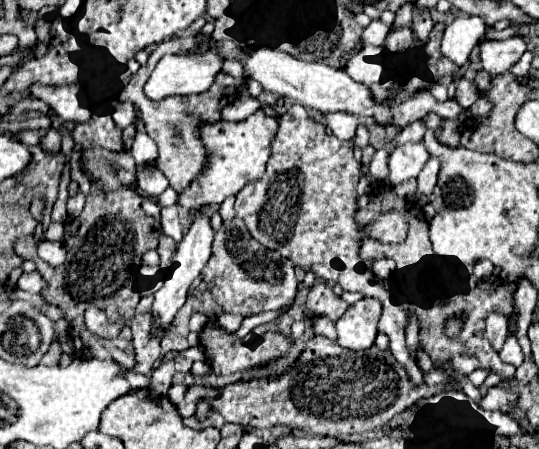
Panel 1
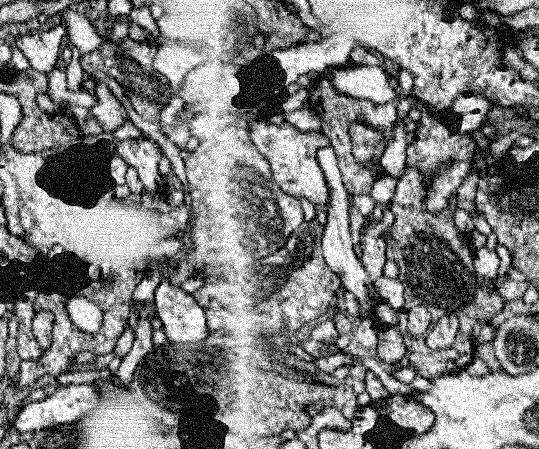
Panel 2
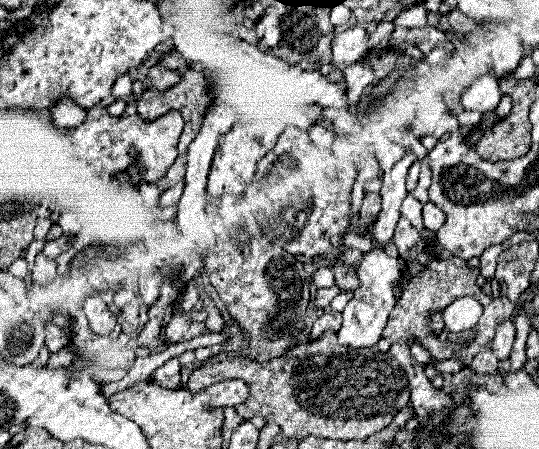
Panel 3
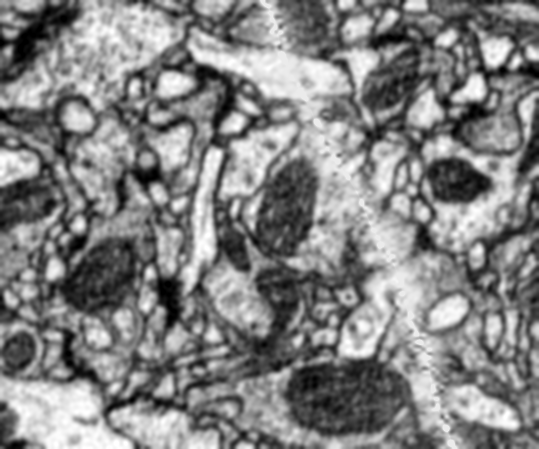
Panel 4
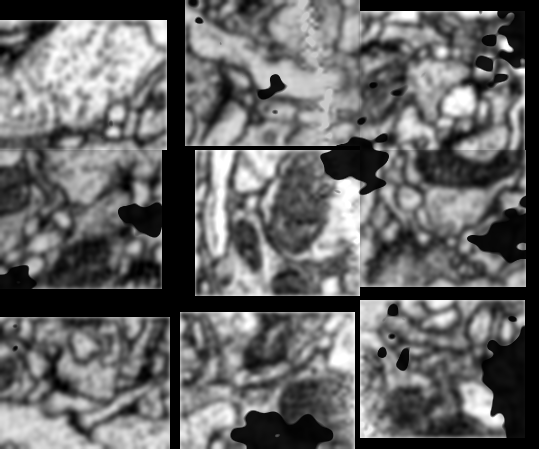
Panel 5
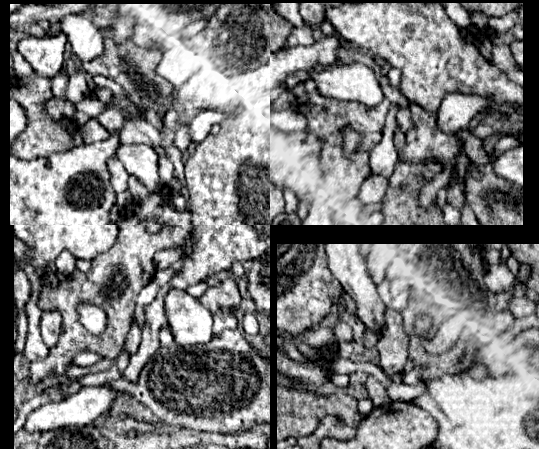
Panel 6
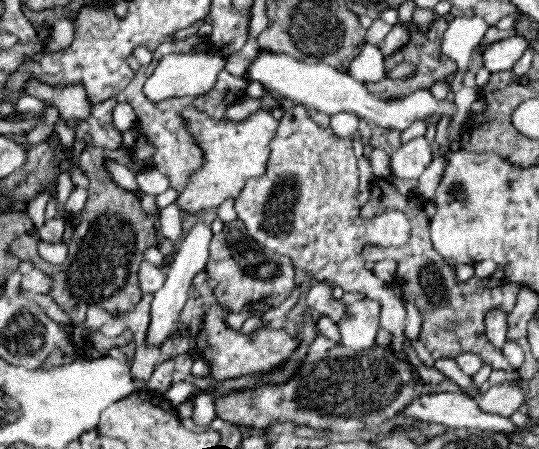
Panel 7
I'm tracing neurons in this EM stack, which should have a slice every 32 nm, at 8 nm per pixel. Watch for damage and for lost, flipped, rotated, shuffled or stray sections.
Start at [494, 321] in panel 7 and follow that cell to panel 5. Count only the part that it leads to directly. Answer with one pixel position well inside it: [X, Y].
[479, 328]

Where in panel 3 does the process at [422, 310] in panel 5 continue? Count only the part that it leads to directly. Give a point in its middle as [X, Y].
[436, 319]

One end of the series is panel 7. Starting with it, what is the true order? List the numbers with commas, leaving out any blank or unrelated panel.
7, 1, 6, 2, 4, 3, 5

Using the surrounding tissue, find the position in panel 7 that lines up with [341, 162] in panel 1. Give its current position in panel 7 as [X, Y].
[341, 162]

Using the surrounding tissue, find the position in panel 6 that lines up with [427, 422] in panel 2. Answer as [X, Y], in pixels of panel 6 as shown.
[429, 428]

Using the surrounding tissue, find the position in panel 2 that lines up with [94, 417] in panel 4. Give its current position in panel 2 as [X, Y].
[447, 415]

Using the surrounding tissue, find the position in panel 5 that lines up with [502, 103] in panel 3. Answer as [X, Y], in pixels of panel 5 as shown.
[478, 108]

